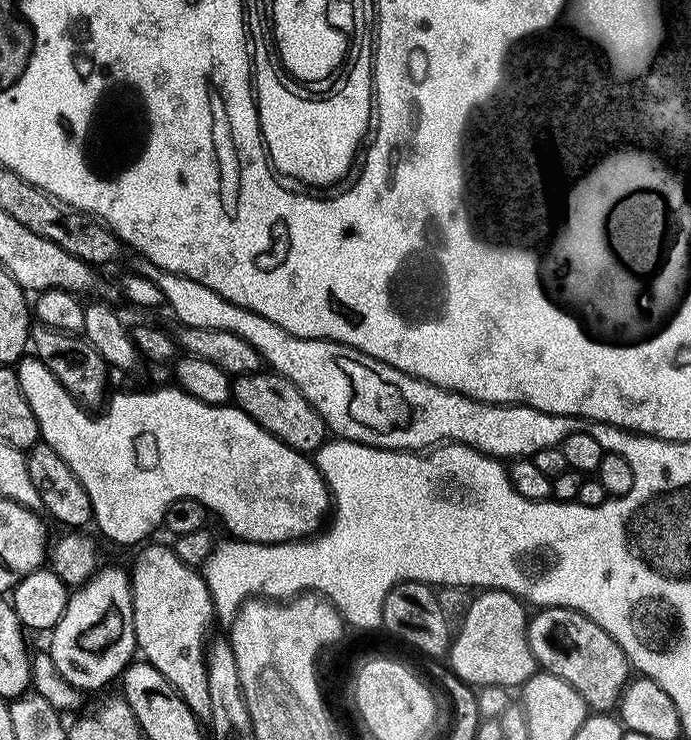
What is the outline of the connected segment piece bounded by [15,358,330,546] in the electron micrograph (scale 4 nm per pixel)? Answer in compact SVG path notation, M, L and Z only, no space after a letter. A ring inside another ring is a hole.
M35 358L21 359L15 365L15 370L18 386L22 386L22 394L26 394L26 402L30 402L30 410L34 410L34 418L38 418L41 441L49 444L58 454L58 458L62 458L62 462L66 462L66 466L70 466L70 470L74 470L78 482L82 482L86 494L90 494L90 506L92 507L95 527L100 527L101 534L106 539L113 540L116 544L143 545L151 537L148 535L156 527L159 529L163 525L164 515L170 506L170 502L178 502L178 498L194 498L198 502L202 502L202 506L206 506L213 517L220 516L221 522L232 531L229 533L235 539L250 544L285 544L287 540L302 540L311 537L321 531L322 525L329 515L328 483L322 478L322 474L317 470L315 463L305 453L295 452L289 444L283 444L278 437L270 435L262 426L258 426L258 422L254 422L254 418L247 416L241 408L222 404L207 404L190 394L186 394L178 387L169 386L169 388L152 388L149 392L113 391L107 397L102 410L93 414L89 409L80 405L56 381L54 374L50 374L50 370L41 360Z

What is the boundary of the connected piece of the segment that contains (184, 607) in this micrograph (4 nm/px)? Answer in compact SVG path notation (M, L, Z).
M148 542L139 549L136 561L130 567L132 581L132 605L134 606L134 634L139 655L147 660L170 686L190 706L196 719L207 722L210 718L210 682L206 680L206 645L213 631L214 609L210 590L206 586L203 575L190 567L182 558L178 558L175 547Z

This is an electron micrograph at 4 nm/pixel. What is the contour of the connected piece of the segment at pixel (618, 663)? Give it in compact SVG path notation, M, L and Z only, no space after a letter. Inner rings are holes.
M540 608L537 613L528 621L528 641L537 665L574 686L592 712L612 712L630 679L622 646L598 622L573 608Z

